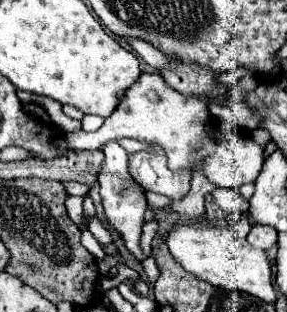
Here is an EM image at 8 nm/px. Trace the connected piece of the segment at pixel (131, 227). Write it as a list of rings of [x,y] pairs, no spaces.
[[[110,141],[104,145],[104,161],[100,167],[98,183],[100,183],[100,195],[104,203],[104,211],[108,215],[108,221],[112,223],[114,229],[122,233],[122,239],[126,241],[126,247],[130,253],[136,255],[138,261],[144,261],[142,251],[140,251],[140,233],[142,233],[142,219],[146,211],[146,191],[142,185],[138,185],[128,171],[128,151],[118,143]]]

